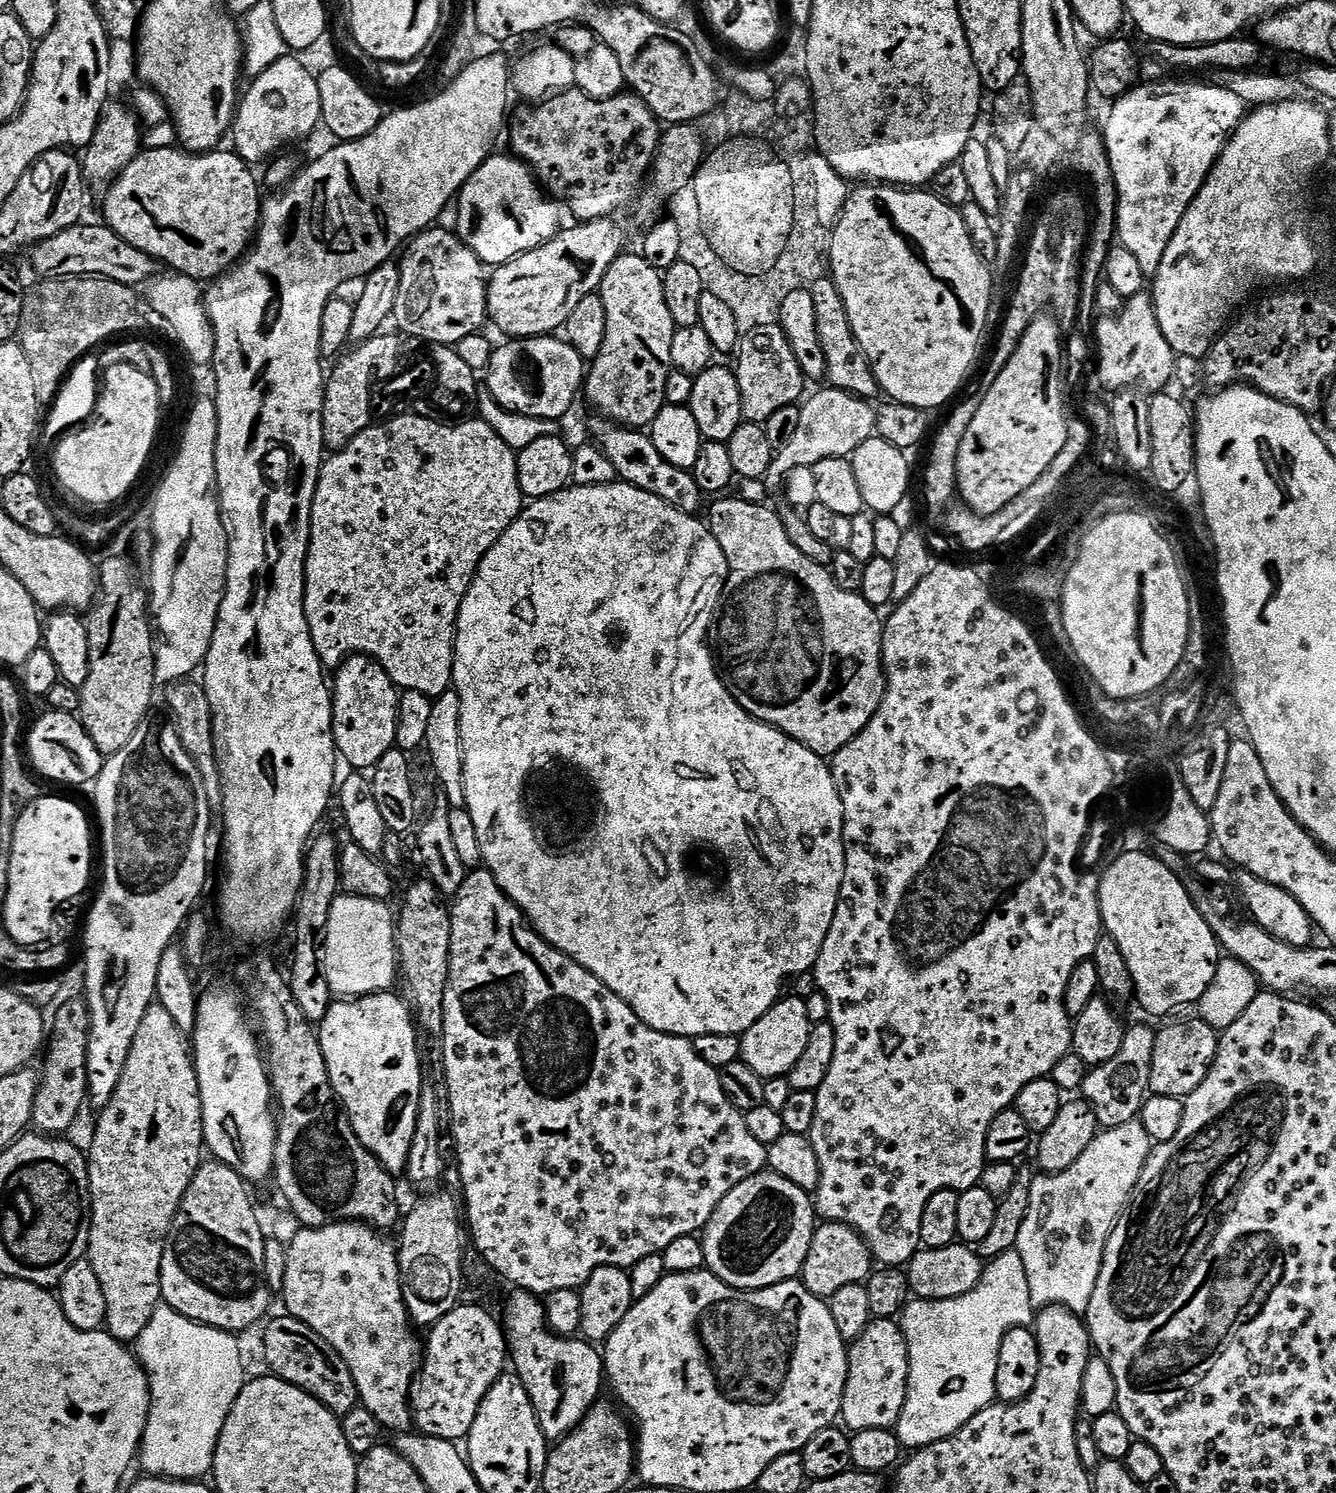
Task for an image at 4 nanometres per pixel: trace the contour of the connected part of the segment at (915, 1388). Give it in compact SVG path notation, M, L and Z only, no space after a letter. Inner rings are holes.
M1014 1250L987 1261L978 1286L974 1286L970 1294L945 1300L909 1299L898 1320L908 1343L906 1402L894 1429L901 1445L905 1449L915 1450L946 1440L959 1428L966 1426L974 1414L992 1407L996 1400L998 1350L1002 1346L1002 1338L1006 1338L1010 1330L1031 1325L1033 1320L1034 1305L1030 1298L1028 1275L1022 1266L1022 1258Z

